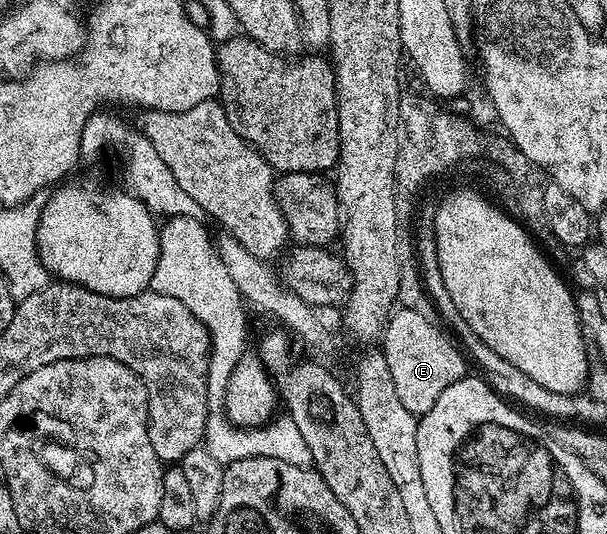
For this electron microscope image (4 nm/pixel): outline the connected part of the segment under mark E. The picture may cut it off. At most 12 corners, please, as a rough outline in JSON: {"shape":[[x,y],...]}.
{"shape":[[401,306],[382,351],[418,418],[466,375],[465,353]]}

